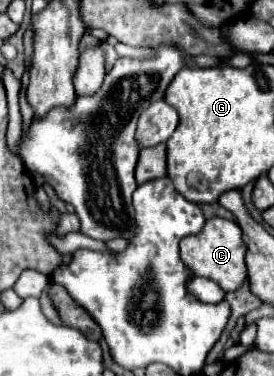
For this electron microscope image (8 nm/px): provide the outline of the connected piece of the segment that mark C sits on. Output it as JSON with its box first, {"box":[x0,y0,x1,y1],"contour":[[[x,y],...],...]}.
{"box":[181,217,247,293],"contour":[[[221,217],[209,219],[197,235],[189,235],[181,239],[181,259],[191,269],[191,273],[215,281],[225,293],[237,291],[247,279],[245,253],[247,253],[247,245],[243,243],[239,225],[235,221]]]}

